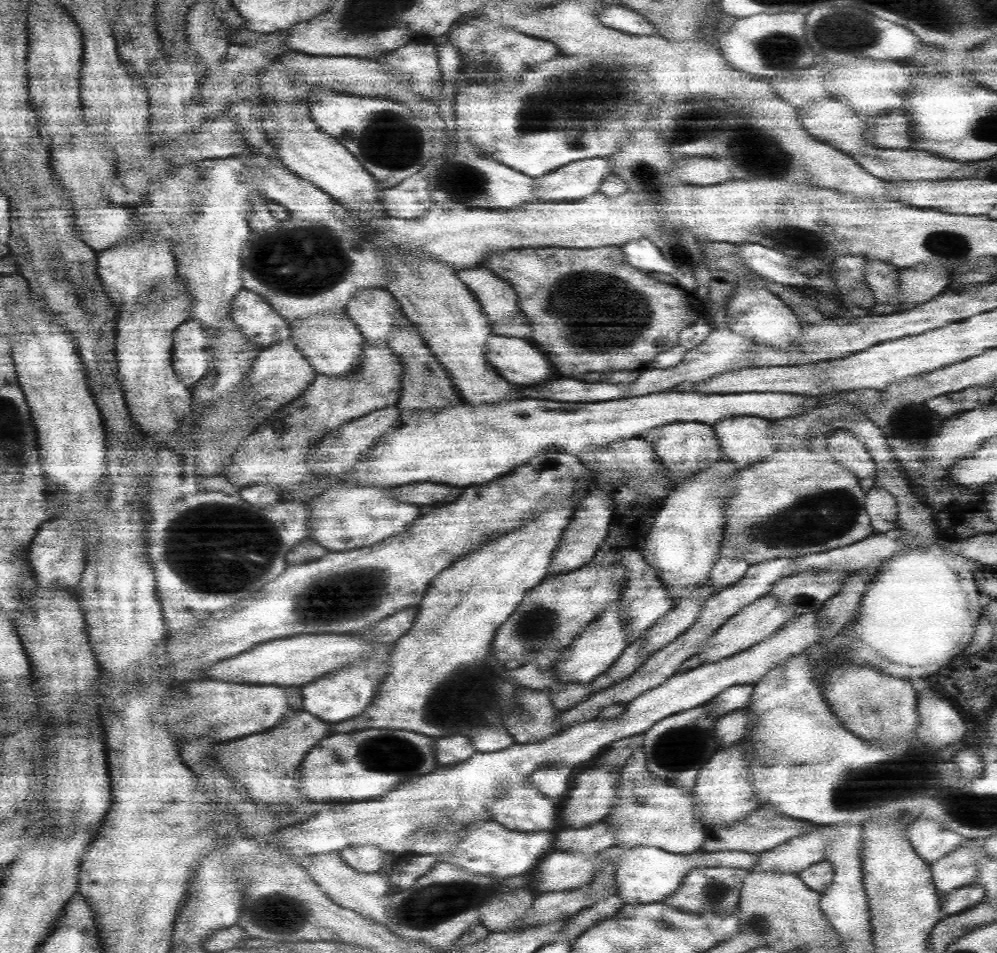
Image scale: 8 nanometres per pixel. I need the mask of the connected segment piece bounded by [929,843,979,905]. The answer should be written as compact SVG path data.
M970 843L942 856L939 860L929 864L929 868L940 905L944 896L951 890L974 883L975 876L979 871L979 865L975 862L974 847Z

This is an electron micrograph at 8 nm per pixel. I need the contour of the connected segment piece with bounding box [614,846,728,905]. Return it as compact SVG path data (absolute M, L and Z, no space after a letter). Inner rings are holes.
M636 846L624 850L624 854L614 862L616 870L617 895L624 904L648 904L671 895L684 880L685 874L694 866L728 866L728 854L708 852L708 854L674 854L652 846Z

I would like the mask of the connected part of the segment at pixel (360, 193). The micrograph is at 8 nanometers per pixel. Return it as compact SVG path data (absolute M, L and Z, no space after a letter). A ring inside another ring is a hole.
M292 102L292 106L272 106L276 114L264 118L264 134L272 134L271 145L276 146L276 154L282 158L284 165L298 176L312 181L326 191L340 204L356 204L362 200L374 200L376 190L380 189L378 180L372 176L358 160L330 134L316 130L312 114L308 114L308 102ZM280 118L280 126L276 126Z

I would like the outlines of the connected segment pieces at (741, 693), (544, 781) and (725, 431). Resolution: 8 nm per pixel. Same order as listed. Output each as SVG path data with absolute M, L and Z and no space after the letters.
M738 684L725 688L708 704L708 715L718 720L732 711L744 710L752 699L753 688L750 684Z
M564 763L552 764L536 769L529 781L535 783L548 798L556 798L560 802L560 798L564 798L570 790L572 772L574 770L570 766L564 766Z
M748 415L723 418L713 425L721 450L726 456L742 454L748 462L758 462L768 456L766 444L769 420Z

